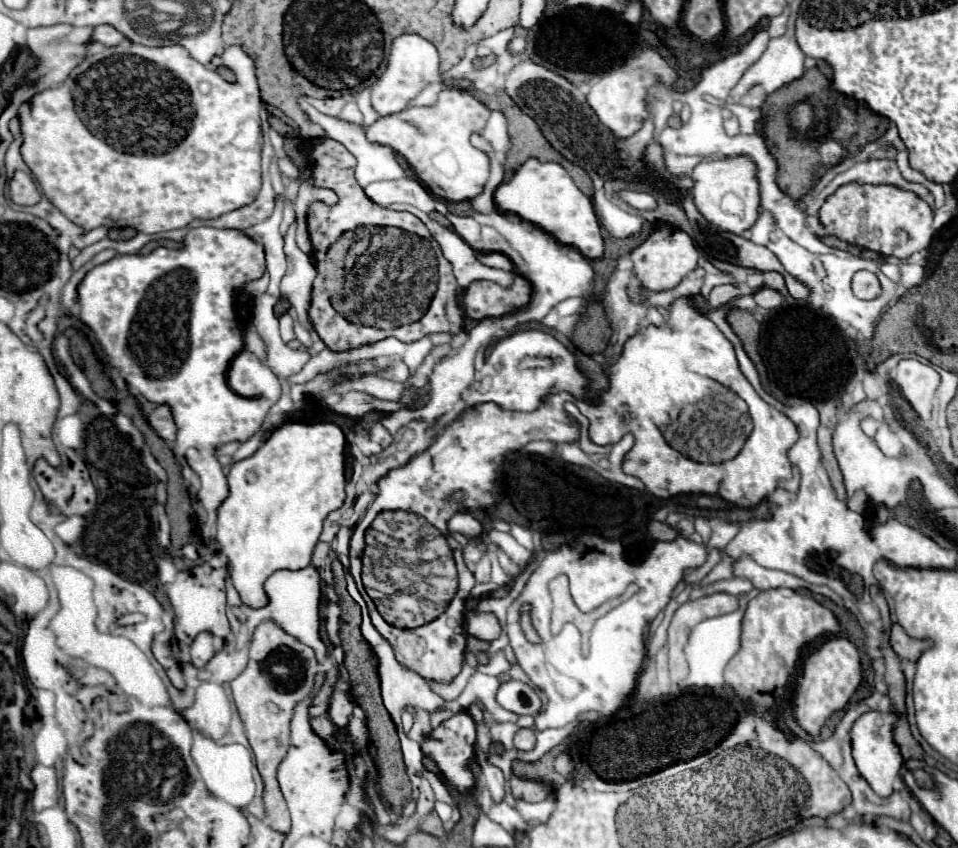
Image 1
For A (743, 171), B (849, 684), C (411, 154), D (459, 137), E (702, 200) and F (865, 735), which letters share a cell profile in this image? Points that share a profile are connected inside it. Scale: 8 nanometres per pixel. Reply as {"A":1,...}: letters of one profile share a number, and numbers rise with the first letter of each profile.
{"A":1,"B":2,"C":3,"D":3,"E":1,"F":4}

